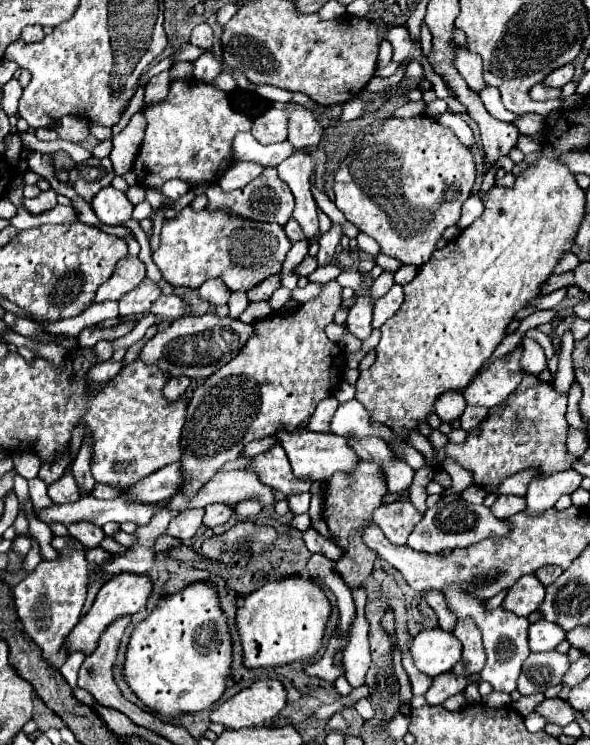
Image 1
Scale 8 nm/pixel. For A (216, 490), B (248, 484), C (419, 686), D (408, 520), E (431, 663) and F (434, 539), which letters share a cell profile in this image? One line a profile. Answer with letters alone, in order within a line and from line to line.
A B
C
D
E
F

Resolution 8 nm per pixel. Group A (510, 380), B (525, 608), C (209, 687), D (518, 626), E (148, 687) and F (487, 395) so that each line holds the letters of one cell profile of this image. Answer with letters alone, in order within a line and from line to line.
A F
B
C E
D

